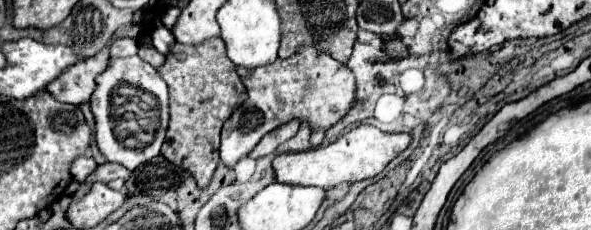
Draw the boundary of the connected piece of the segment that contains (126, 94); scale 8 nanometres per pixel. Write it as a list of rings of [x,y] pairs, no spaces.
[[[139,56],[117,58],[97,76],[97,90],[91,98],[95,114],[95,140],[107,162],[117,162],[127,170],[155,158],[169,128],[167,84],[157,70]]]

